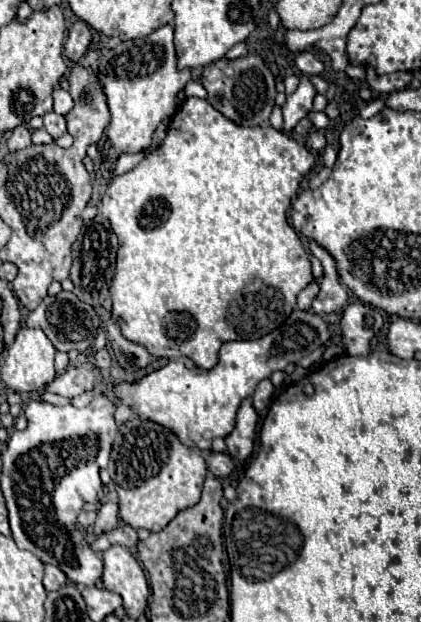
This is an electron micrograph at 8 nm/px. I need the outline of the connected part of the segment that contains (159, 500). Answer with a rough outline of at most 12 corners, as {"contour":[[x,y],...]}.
{"contour":[[163,425],[119,427],[119,515],[161,531],[201,499],[207,465]]}

